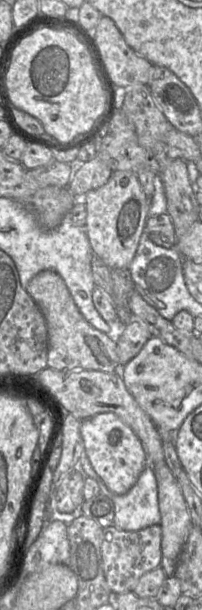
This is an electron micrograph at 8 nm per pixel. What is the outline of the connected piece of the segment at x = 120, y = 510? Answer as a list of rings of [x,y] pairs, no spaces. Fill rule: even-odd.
[[[85,453],[79,458],[79,466],[86,476],[98,483],[100,493],[112,500],[115,527],[123,531],[138,531],[160,524],[157,482],[151,465],[144,468],[134,486],[123,495],[115,494],[107,488]]]

